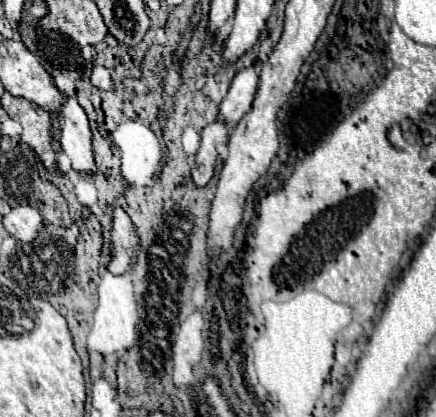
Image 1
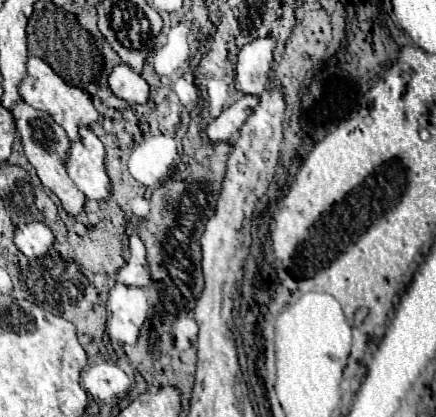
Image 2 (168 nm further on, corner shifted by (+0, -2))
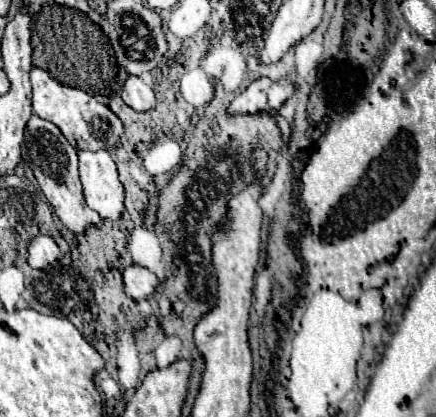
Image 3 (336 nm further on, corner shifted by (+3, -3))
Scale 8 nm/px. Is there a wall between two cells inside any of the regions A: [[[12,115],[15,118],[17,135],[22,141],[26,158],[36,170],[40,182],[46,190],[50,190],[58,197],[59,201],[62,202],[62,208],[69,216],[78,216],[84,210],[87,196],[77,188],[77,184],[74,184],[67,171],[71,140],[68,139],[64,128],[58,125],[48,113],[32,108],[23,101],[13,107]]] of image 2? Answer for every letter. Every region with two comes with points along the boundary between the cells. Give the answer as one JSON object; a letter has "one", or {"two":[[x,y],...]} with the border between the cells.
{"A":"one"}

